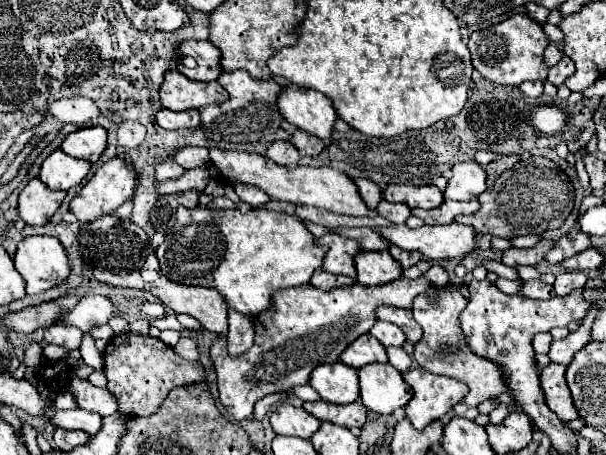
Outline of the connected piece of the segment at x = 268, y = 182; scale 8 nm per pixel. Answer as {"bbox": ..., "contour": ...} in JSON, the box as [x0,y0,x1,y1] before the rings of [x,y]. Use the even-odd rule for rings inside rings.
{"bbox":[209,149,377,217],"contour":[[[211,149],[209,151],[211,161],[219,175],[229,185],[235,183],[249,183],[259,189],[263,189],[269,197],[275,197],[279,201],[289,201],[295,205],[313,205],[319,209],[327,209],[331,213],[339,215],[351,215],[351,217],[375,217],[377,213],[371,211],[359,191],[357,185],[341,171],[335,171],[331,167],[279,167],[277,163],[271,163],[267,157],[255,155],[255,153],[239,153],[239,151],[221,151],[221,149]]]}

